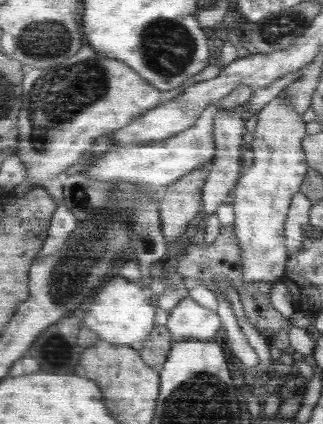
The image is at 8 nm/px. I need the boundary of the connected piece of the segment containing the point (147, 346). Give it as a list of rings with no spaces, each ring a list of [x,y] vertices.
[[[157,326],[147,341],[144,341],[144,348],[141,356],[144,361],[155,370],[163,371],[169,360],[174,346],[173,334],[169,326]]]

